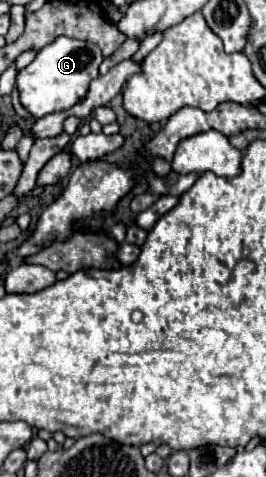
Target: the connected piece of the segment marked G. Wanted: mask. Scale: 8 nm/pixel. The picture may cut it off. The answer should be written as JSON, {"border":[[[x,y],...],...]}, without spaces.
{"border":[[[57,37],[53,43],[49,43],[37,53],[31,65],[19,71],[17,87],[21,103],[37,119],[51,113],[67,111],[87,95],[91,79],[99,77],[101,63],[103,63],[103,53],[95,43],[71,37]]]}

